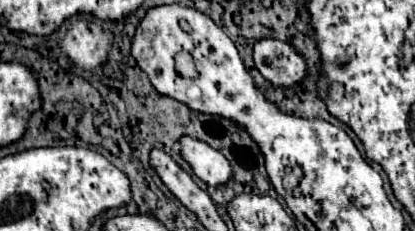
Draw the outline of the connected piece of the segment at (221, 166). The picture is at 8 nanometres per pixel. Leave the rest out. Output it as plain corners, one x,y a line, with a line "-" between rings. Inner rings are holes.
179,137
179,153
181,157
191,165
193,173
203,179
207,185
217,187
229,181
231,177
231,165
229,161
223,157
223,153
219,153
217,149
209,147
205,141
199,141
195,137

